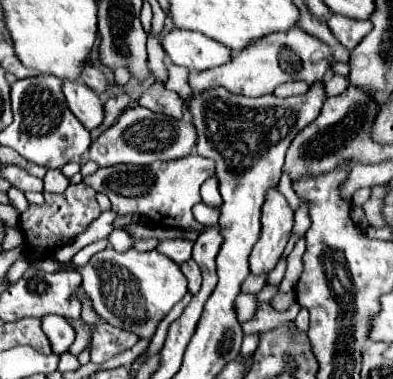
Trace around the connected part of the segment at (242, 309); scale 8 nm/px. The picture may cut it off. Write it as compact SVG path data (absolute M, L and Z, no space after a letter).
M242 293L242 295L238 297L238 301L236 301L238 319L240 319L242 323L248 321L248 319L252 319L252 317L256 315L256 311L258 311L258 305L260 305L260 301L258 301L256 295L246 295L246 293Z

